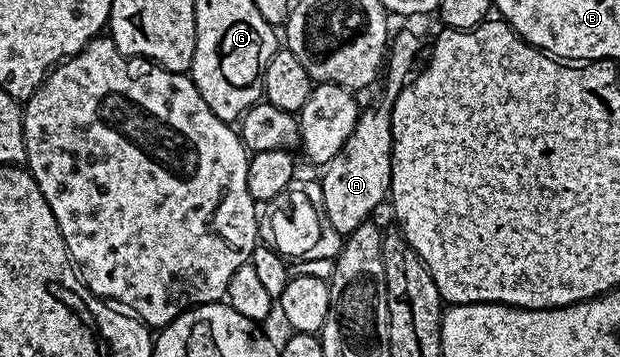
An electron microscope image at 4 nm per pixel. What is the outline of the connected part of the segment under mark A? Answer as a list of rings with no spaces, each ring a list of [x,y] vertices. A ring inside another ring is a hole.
[[[397,33],[393,34],[389,42],[388,56],[384,62],[387,101],[370,105],[367,109],[365,106],[359,112],[352,135],[348,135],[344,147],[340,147],[340,151],[336,151],[333,159],[324,166],[323,173],[326,174],[320,177],[326,218],[328,223],[332,223],[334,230],[343,235],[356,231],[356,227],[371,220],[370,212],[381,201],[387,200],[390,191],[390,151],[394,147],[390,130],[390,106],[398,98],[406,82],[413,78],[424,53],[424,45],[422,49],[422,41],[416,34]]]

